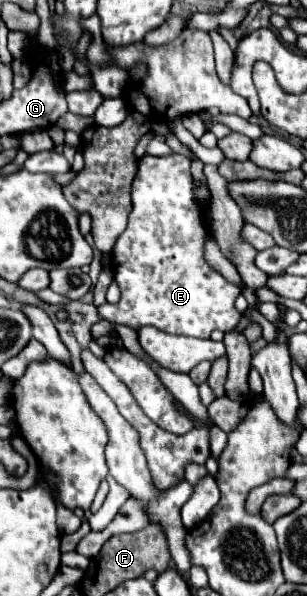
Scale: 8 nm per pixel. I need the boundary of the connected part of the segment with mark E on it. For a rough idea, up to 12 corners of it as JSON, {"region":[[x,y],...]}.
{"region":[[184,155],[138,159],[128,231],[98,307],[112,323],[210,339],[240,287]]}

